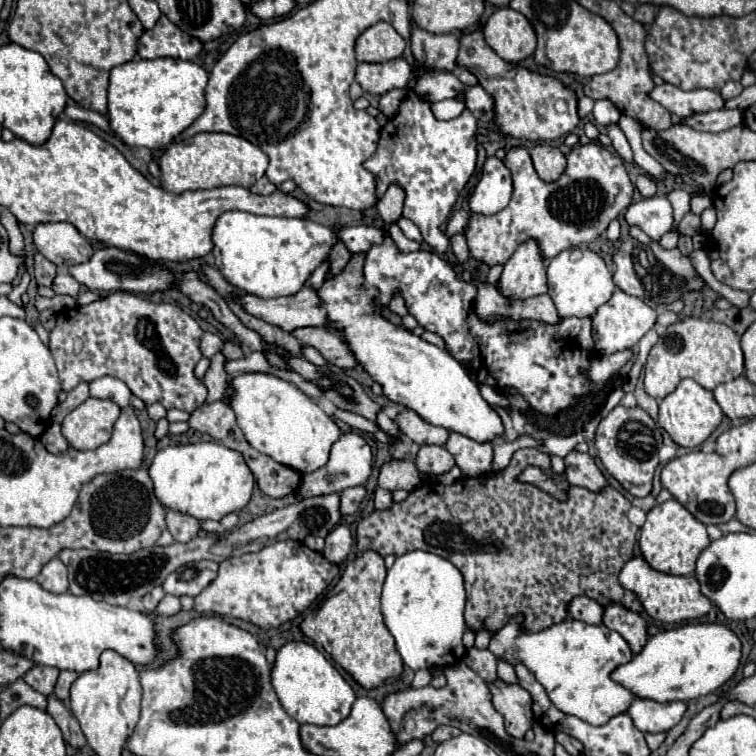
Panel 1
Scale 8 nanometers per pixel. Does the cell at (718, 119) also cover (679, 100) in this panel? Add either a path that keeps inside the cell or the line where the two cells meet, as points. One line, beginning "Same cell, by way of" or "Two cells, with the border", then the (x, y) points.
Two cells, with the border (682, 121), (685, 118), (690, 118), (693, 114), (704, 114), (705, 112), (712, 112), (713, 110), (722, 110), (725, 107)

